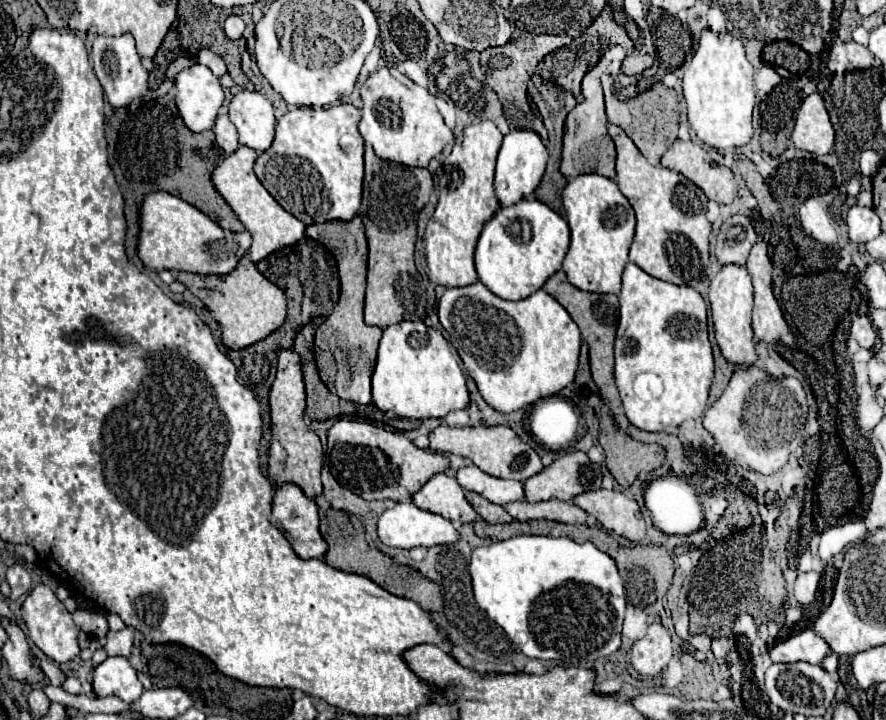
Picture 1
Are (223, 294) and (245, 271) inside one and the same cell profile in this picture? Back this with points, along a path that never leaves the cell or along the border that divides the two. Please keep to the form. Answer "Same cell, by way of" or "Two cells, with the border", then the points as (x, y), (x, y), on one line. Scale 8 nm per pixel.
Same cell, by way of (233, 281)

